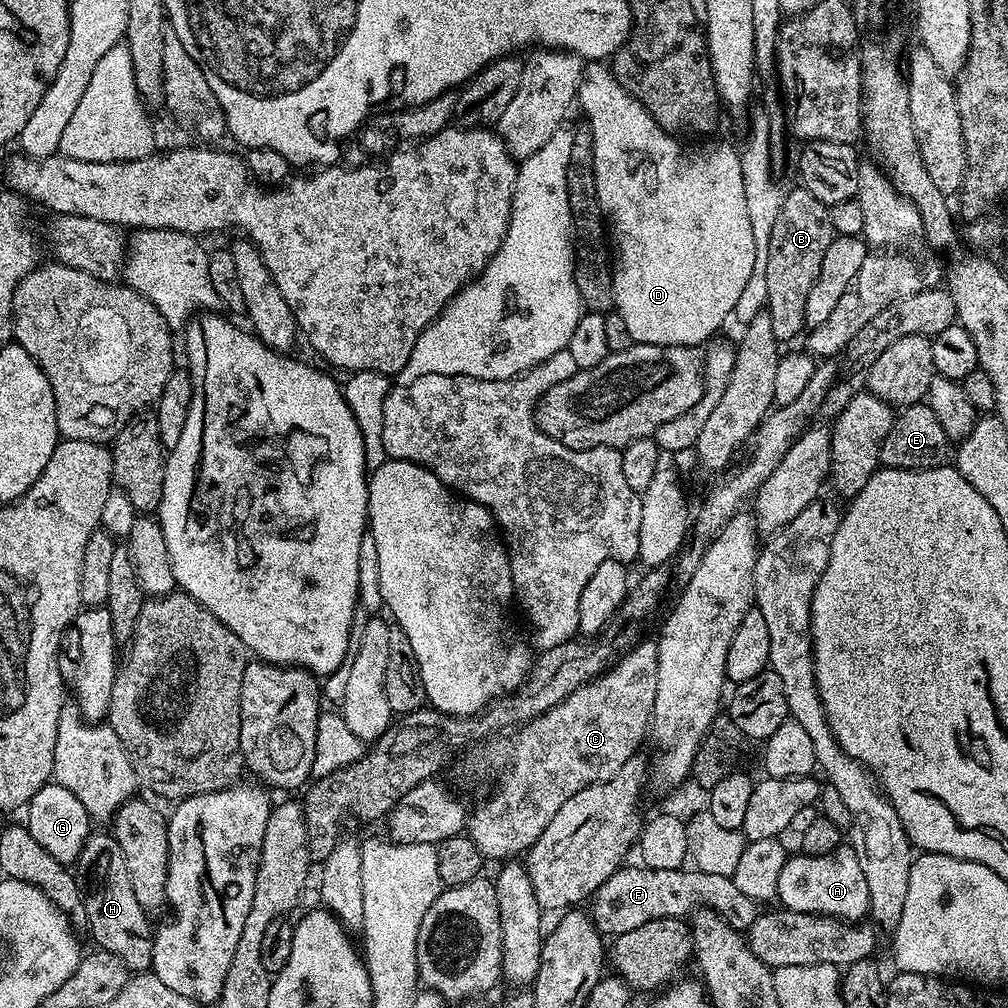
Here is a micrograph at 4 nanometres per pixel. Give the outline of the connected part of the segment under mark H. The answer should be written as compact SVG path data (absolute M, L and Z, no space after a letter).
M99 830L93 831L84 843L84 852L74 868L82 877L84 920L96 939L95 947L99 951L114 954L114 958L127 966L129 973L147 973L154 958L154 924L148 921L151 920L149 913L138 906L138 897L134 895L130 883L130 873L126 871L126 857L122 854L122 846L118 846L115 835L108 833L107 836Z

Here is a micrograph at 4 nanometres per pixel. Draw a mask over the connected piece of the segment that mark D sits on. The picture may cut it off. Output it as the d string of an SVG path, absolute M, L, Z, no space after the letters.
M592 62L585 67L580 78L580 91L578 93L578 108L588 115L587 131L592 134L592 178L594 181L594 200L601 208L603 219L606 221L607 231L610 233L610 244L614 249L614 263L612 265L612 302L614 305L615 315L622 318L622 322L626 322L626 330L630 330L633 341L637 344L665 344L666 346L686 346L687 348L695 348L703 345L712 339L721 331L720 328L724 324L724 319L729 319L734 310L734 302L738 302L738 298L742 295L742 290L746 287L746 282L750 282L750 270L754 270L754 233L750 231L750 217L746 215L746 190L742 182L742 162L740 161L740 152L732 149L728 144L708 144L712 142L704 142L701 148L696 148L693 152L687 152L683 148L681 141L673 136L671 132L664 132L662 126L658 126L658 122L654 122L654 118L650 115L638 101L629 95L623 84L616 81L616 76L612 73L611 67L604 62Z

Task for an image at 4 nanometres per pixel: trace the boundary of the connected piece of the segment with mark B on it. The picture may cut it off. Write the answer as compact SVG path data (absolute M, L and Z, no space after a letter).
M796 186L793 192L785 195L782 210L778 210L778 219L774 222L774 231L770 233L770 258L766 265L766 310L770 314L777 340L787 342L800 331L805 331L806 300L810 298L818 270L822 270L826 246L830 246L835 236L829 205L818 202L818 198L814 198L814 194L802 186Z

